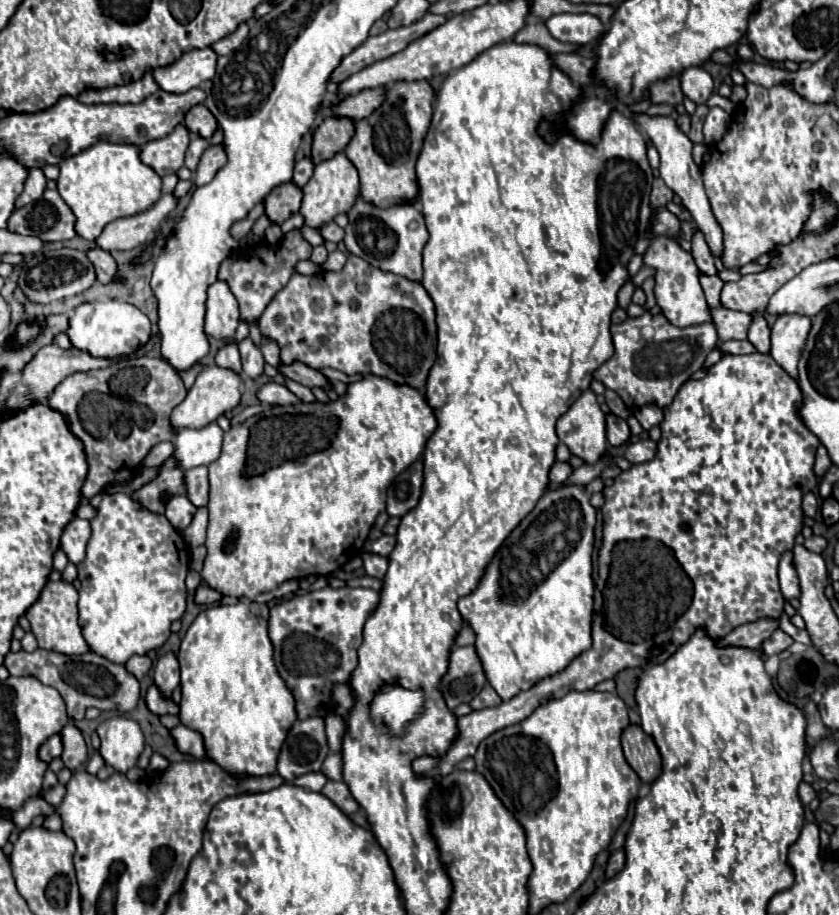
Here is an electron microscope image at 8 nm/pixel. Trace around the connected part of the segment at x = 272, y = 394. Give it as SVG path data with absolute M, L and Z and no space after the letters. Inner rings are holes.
M267 383L259 389L257 397L261 399L261 403L269 403L269 405L295 405L299 403L299 399L285 387L285 385L277 385L277 383Z

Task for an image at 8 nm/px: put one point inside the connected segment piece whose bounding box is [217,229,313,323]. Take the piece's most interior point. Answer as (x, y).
(254, 276)

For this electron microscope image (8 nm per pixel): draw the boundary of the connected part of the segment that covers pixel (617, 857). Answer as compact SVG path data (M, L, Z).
M615 851L613 855L611 855L611 859L609 859L609 863L607 863L607 877L613 877L615 873L619 873L621 869L623 869L623 865L625 865L625 855L623 855L623 851Z

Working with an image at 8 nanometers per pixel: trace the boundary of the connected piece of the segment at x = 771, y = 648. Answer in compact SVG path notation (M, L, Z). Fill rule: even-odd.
M775 629L775 633L773 633L767 641L761 643L761 651L763 651L765 657L777 655L777 653L781 653L783 649L787 649L791 643L793 643L793 639L791 639L787 633L783 633L781 629Z

